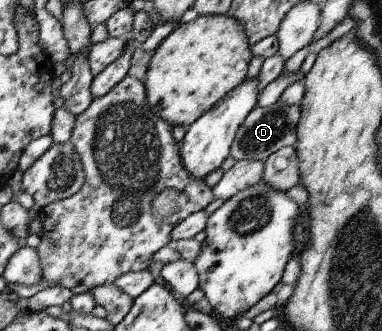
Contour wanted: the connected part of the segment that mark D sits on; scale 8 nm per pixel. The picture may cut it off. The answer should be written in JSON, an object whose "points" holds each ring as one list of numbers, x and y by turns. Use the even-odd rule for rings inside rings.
{"points":[[278,100,267,107,254,107,236,131,231,146,231,156,236,161,254,159,265,161,271,154,287,146,295,146,298,141,298,124,301,118,300,104,288,106]]}

